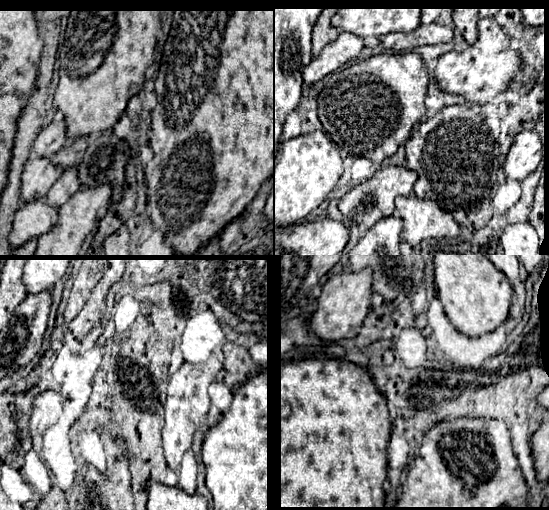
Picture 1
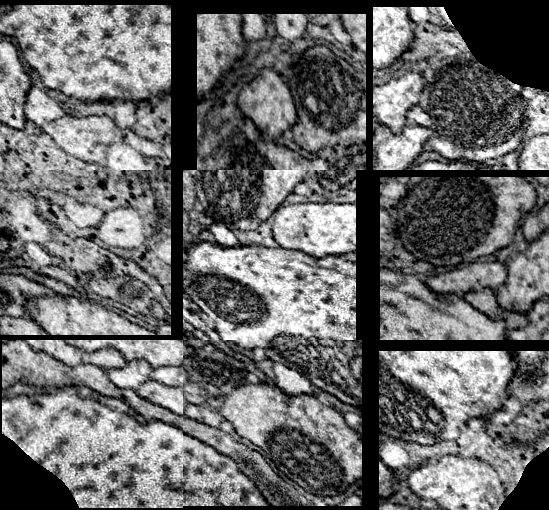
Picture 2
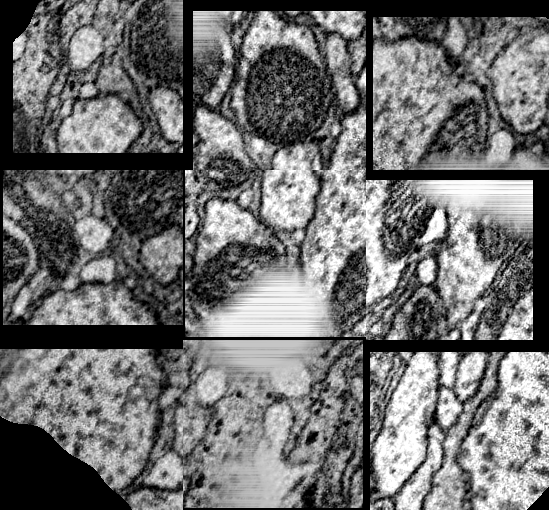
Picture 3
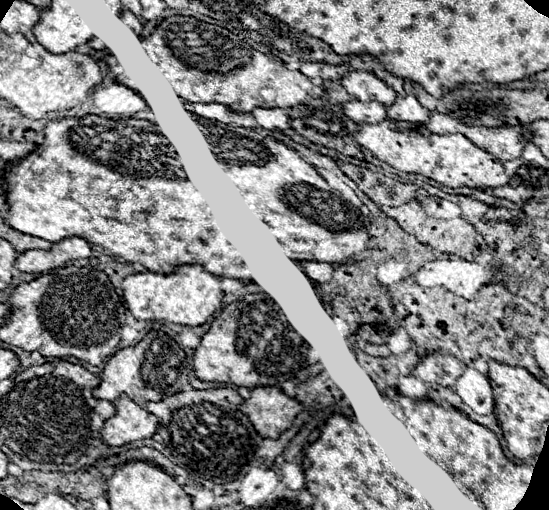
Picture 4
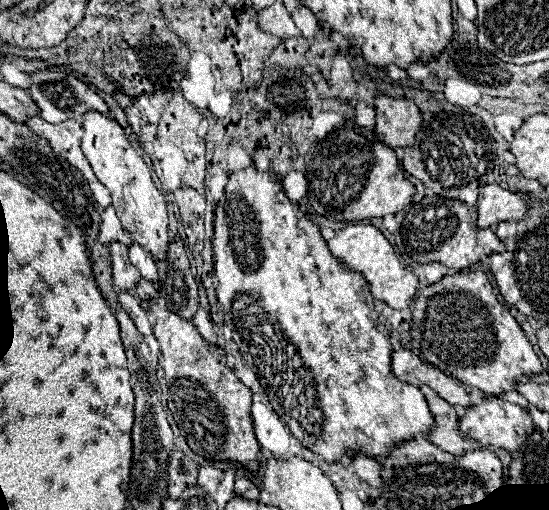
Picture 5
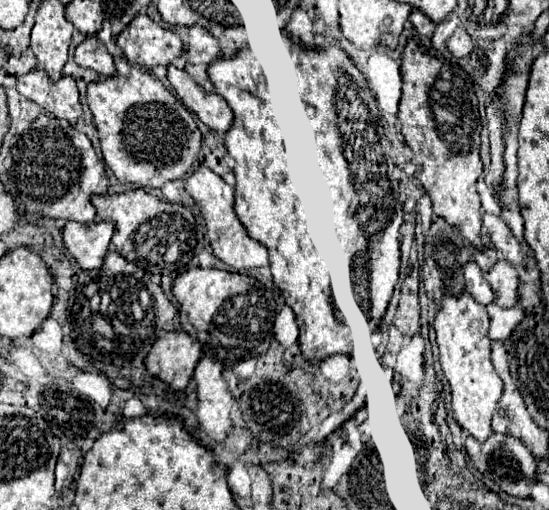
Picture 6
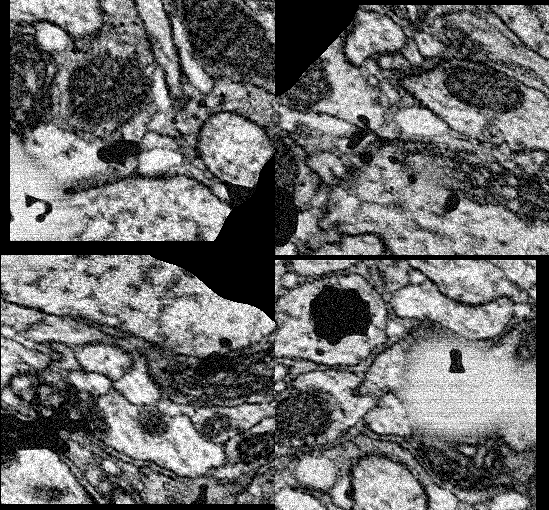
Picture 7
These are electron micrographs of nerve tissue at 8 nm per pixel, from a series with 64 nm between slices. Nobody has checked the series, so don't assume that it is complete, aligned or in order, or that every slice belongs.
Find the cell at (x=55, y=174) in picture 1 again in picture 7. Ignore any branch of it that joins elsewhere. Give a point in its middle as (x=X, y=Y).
(x=110, y=361)

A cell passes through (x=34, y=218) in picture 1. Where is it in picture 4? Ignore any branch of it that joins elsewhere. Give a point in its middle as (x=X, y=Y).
(x=410, y=109)

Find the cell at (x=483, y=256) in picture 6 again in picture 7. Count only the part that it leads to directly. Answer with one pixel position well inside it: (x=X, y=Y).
(x=68, y=361)

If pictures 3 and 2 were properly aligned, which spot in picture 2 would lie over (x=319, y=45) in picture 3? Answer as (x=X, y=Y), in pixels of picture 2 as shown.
(x=491, y=254)

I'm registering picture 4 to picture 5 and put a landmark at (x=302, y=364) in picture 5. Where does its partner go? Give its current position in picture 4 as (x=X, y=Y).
(x=148, y=174)

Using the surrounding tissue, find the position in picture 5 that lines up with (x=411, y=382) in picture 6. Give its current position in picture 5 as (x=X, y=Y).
(x=173, y=144)

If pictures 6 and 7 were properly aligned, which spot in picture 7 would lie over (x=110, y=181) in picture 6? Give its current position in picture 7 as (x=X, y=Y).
(x=351, y=369)

